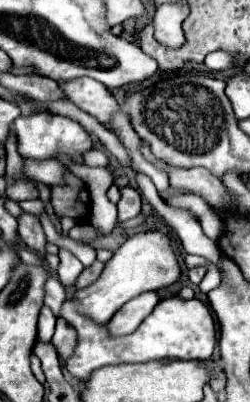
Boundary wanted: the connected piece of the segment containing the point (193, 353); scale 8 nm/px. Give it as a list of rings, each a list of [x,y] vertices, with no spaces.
[[[178,295],[162,299],[156,309],[140,323],[140,327],[122,337],[114,337],[108,333],[108,325],[100,325],[94,319],[80,315],[76,311],[76,303],[66,301],[62,305],[62,319],[66,319],[78,333],[78,345],[72,357],[66,363],[66,369],[72,377],[80,381],[88,381],[92,371],[104,365],[118,365],[118,363],[140,363],[152,359],[210,359],[214,347],[218,343],[214,317],[210,309],[200,299],[182,299]]]

